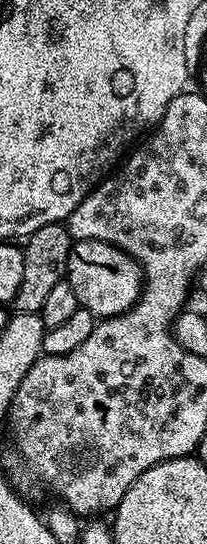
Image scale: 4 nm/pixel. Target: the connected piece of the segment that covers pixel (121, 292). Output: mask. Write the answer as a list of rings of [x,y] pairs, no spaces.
[[[74,241],[64,280],[76,291],[81,308],[92,311],[96,319],[105,319],[126,313],[138,302],[144,278],[140,266],[123,249],[103,241]]]

